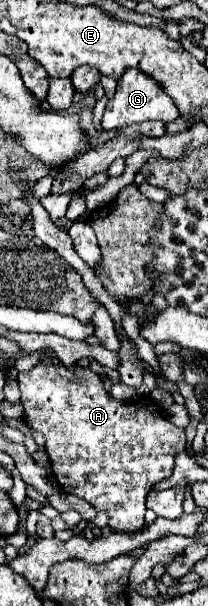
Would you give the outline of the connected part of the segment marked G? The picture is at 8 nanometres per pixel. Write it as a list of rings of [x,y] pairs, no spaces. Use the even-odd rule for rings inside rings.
[[[129,68],[123,74],[123,78],[117,82],[115,96],[107,102],[101,126],[103,130],[117,130],[117,128],[125,128],[129,124],[147,122],[147,120],[161,120],[169,124],[169,122],[175,122],[179,116],[181,112],[177,110],[175,102],[169,100],[169,96],[159,88],[159,84],[153,82],[153,78],[143,76],[143,72],[137,72],[135,68]]]

